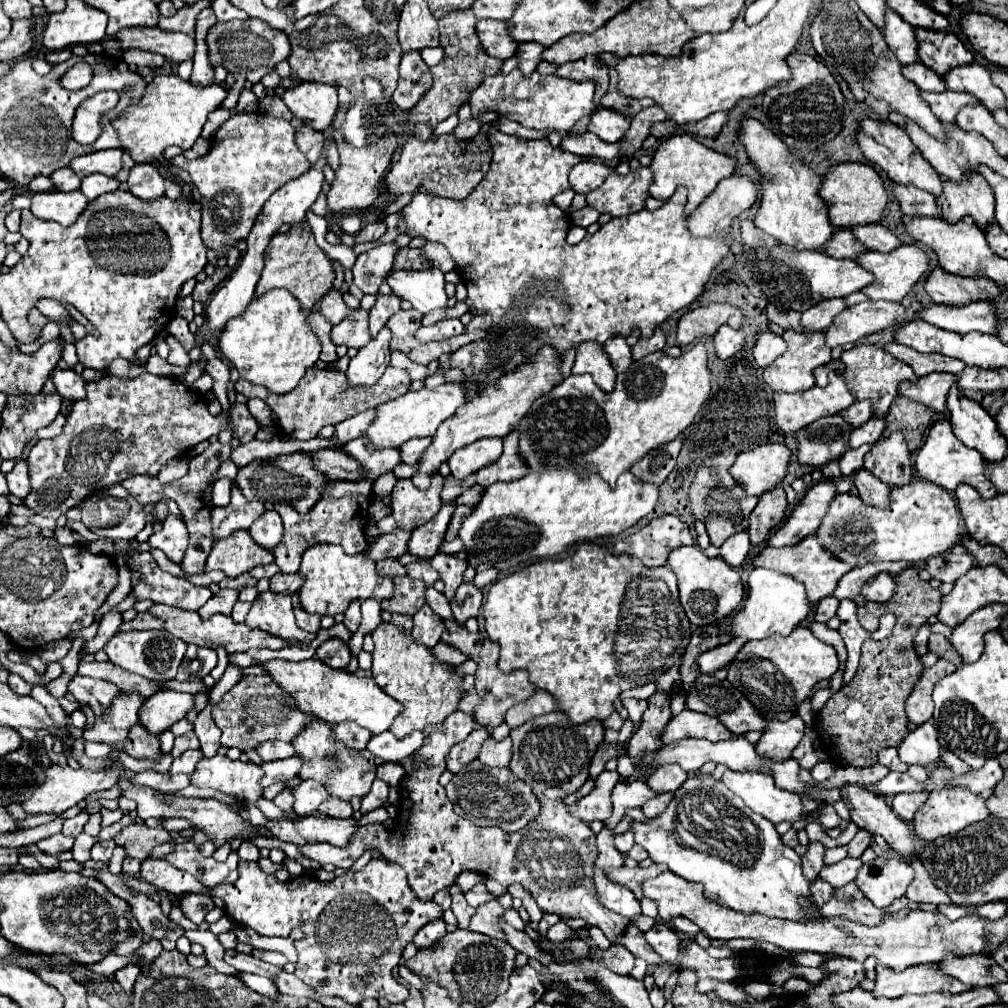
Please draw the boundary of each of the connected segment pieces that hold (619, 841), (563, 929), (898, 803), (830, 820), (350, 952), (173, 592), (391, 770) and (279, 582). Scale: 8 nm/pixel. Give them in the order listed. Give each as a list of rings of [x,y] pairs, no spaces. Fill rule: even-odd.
[[[625,831],[621,835],[615,837],[615,847],[621,851],[621,853],[627,853],[631,847],[633,847],[633,831]]]
[[[559,921],[557,925],[551,925],[549,931],[547,931],[547,937],[549,937],[549,941],[553,941],[553,943],[563,943],[563,941],[569,939],[571,935],[573,935],[573,929],[571,929],[565,921]]]
[[[903,793],[903,795],[895,795],[891,801],[893,811],[905,819],[905,821],[913,821],[915,811],[927,801],[927,793]]]
[[[831,803],[821,805],[821,809],[819,809],[819,823],[825,829],[833,829],[833,827],[841,825],[841,817],[837,815],[837,811],[835,811],[835,807]]]
[[[151,857],[141,863],[141,877],[151,885],[161,887],[167,893],[201,893],[209,897],[221,897],[225,901],[225,915],[233,919],[239,927],[251,927],[259,935],[265,937],[289,937],[299,953],[299,961],[295,965],[295,975],[317,995],[341,997],[349,1005],[359,1005],[363,999],[387,999],[389,1003],[403,1003],[409,997],[409,989],[401,985],[393,977],[393,967],[399,965],[401,953],[405,945],[415,937],[415,933],[429,921],[443,917],[443,911],[433,901],[419,901],[417,895],[407,885],[407,875],[401,867],[373,859],[365,865],[363,871],[347,873],[343,877],[335,877],[329,883],[319,881],[315,875],[299,875],[285,883],[277,881],[275,875],[265,873],[257,861],[241,861],[239,863],[239,879],[229,885],[219,885],[207,891],[203,883],[199,883],[191,873],[179,871],[171,867],[163,857]],[[341,923],[353,925],[351,931],[341,931]]]
[[[135,553],[128,561],[131,570],[141,571],[145,577],[133,587],[137,599],[151,599],[187,611],[199,611],[213,595],[209,587],[195,587],[183,577],[165,573],[151,553]]]
[[[383,763],[377,767],[377,777],[387,781],[391,787],[399,785],[401,779],[405,779],[405,767],[401,763]]]
[[[277,573],[269,581],[271,581],[271,591],[275,591],[275,593],[295,593],[303,585],[303,575],[299,575],[299,573]]]

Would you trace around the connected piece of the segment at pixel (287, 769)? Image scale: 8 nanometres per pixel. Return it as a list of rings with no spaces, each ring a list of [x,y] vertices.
[[[293,755],[289,759],[283,759],[283,761],[271,761],[271,763],[263,763],[261,769],[265,771],[265,777],[263,777],[263,787],[269,787],[277,781],[289,781],[293,779],[299,769],[303,765],[303,759],[299,759],[299,755]]]

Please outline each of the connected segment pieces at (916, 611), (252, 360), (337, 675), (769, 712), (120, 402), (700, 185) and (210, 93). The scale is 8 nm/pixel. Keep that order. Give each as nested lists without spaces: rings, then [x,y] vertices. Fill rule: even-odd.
[[[909,567],[897,575],[897,593],[887,603],[867,601],[859,607],[859,621],[867,631],[875,631],[879,627],[879,617],[887,611],[897,615],[897,625],[891,637],[883,641],[867,639],[863,643],[855,677],[841,687],[841,691],[837,691],[815,717],[821,749],[833,765],[871,767],[877,763],[879,749],[899,747],[901,739],[909,733],[905,701],[925,671],[921,657],[913,647],[913,637],[929,617],[939,613],[941,599],[941,591],[923,581],[915,567]]]
[[[273,289],[261,297],[255,297],[251,301],[251,305],[247,307],[245,315],[231,319],[231,323],[225,325],[225,331],[219,339],[219,349],[237,367],[237,371],[243,379],[247,379],[255,385],[263,385],[271,393],[277,393],[277,395],[289,393],[297,387],[297,383],[305,375],[305,371],[315,365],[315,361],[319,359],[319,353],[321,353],[319,337],[311,331],[311,327],[307,327],[307,315],[309,313],[305,313],[299,307],[299,301],[289,291]]]
[[[273,659],[267,661],[265,671],[283,687],[287,689],[297,707],[305,713],[313,713],[321,721],[329,725],[339,725],[345,721],[357,723],[359,727],[365,727],[371,731],[371,735],[379,735],[387,731],[393,723],[393,719],[403,711],[403,705],[397,699],[391,699],[381,687],[373,681],[373,677],[357,677],[347,671],[337,671],[327,667],[319,659],[307,659],[307,661],[283,661],[283,659]]]
[[[797,627],[787,637],[771,635],[761,641],[749,641],[731,661],[727,681],[739,687],[765,719],[787,721],[793,717],[797,705],[811,693],[813,685],[827,681],[837,671],[837,665],[837,655],[831,645],[819,641],[809,629]]]
[[[143,373],[135,379],[119,379],[115,375],[105,375],[95,383],[87,383],[87,399],[75,401],[73,411],[67,417],[67,423],[59,437],[41,439],[37,441],[29,455],[29,475],[31,475],[31,495],[25,497],[25,505],[35,509],[39,515],[45,517],[59,517],[67,513],[71,507],[77,507],[91,495],[91,491],[103,491],[111,485],[123,483],[127,477],[133,475],[157,475],[163,465],[171,459],[181,457],[201,441],[217,435],[223,429],[233,429],[233,433],[247,443],[255,439],[259,425],[247,411],[247,405],[235,403],[231,407],[231,421],[223,415],[213,417],[207,411],[207,401],[203,395],[193,393],[193,389],[185,387],[179,379],[159,377],[151,373]]]
[[[687,133],[673,135],[673,137],[661,141],[661,145],[657,147],[657,151],[653,155],[653,161],[651,161],[653,183],[651,183],[649,191],[651,191],[651,197],[667,201],[675,193],[675,189],[679,185],[685,185],[687,191],[689,191],[689,199],[687,199],[685,211],[687,211],[687,215],[691,215],[701,205],[701,201],[715,191],[715,187],[717,187],[717,183],[721,179],[725,179],[725,177],[735,173],[735,167],[737,167],[737,159],[735,157],[717,153],[717,151],[697,143]]]
[[[155,75],[147,85],[143,99],[137,105],[131,105],[113,123],[121,139],[121,149],[129,151],[135,163],[159,161],[161,153],[171,145],[189,149],[201,135],[207,115],[215,111],[225,97],[227,91],[219,85],[195,87],[191,81],[185,81],[179,75]]]

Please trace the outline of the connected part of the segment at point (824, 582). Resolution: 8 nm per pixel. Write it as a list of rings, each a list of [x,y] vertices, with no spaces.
[[[811,533],[807,539],[803,539],[801,543],[797,543],[795,547],[783,547],[783,549],[775,549],[775,547],[765,547],[755,559],[753,559],[755,567],[769,567],[769,569],[777,569],[781,573],[793,575],[795,579],[799,579],[809,595],[811,603],[817,603],[819,599],[831,595],[837,587],[837,581],[851,571],[851,565],[839,561],[837,555],[831,555],[831,551],[827,551],[821,543],[819,537],[815,533]]]

